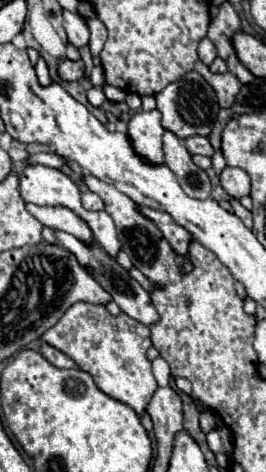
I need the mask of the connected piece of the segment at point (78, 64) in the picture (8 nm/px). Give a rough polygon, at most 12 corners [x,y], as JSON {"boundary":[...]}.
{"boundary":[[62,58],[58,76],[66,82],[78,82],[84,76],[82,60]]}

